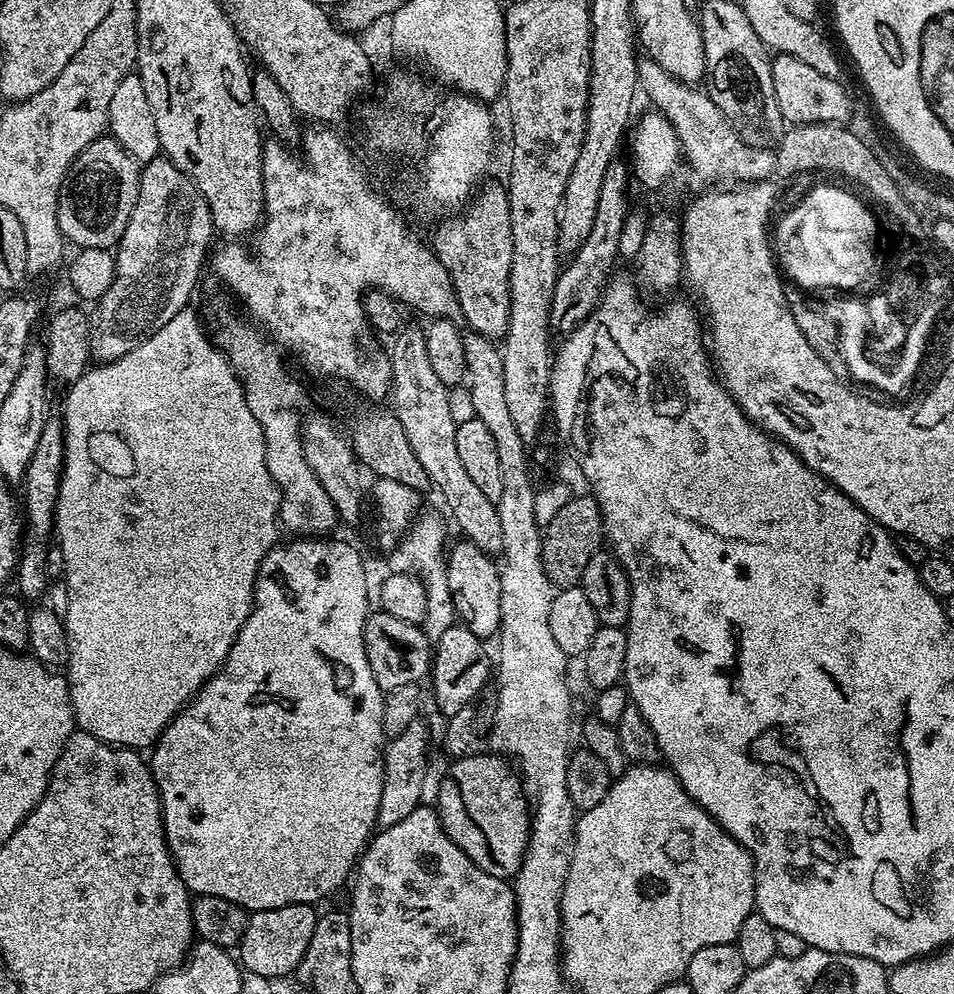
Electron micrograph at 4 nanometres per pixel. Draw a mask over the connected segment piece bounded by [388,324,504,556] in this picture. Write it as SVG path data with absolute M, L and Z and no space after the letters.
M410 324L401 328L391 339L388 360L391 363L391 386L389 388L392 411L400 420L414 456L430 478L431 485L442 493L451 521L457 524L460 534L472 544L491 556L503 551L501 520L495 503L486 498L482 490L471 481L463 469L457 448L457 422L452 418L448 386L439 381L431 367L426 349L426 334Z

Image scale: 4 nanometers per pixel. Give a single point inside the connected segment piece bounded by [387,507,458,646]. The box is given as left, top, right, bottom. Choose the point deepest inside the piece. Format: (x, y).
(421, 551)

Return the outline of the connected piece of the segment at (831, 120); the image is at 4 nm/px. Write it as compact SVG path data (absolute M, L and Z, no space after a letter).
M785 52L773 55L771 61L774 98L778 100L782 118L789 125L844 124L847 121L847 116L852 112L852 100L840 80L818 74L818 70L806 66L806 62L798 62L798 58L790 58L790 54Z

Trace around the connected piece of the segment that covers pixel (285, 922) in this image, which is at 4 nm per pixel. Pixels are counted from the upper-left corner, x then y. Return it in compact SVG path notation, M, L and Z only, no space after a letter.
M287 904L281 908L251 913L244 937L238 945L239 963L254 974L269 978L291 977L302 962L302 954L306 954L306 946L310 946L317 915L317 909L311 904Z

